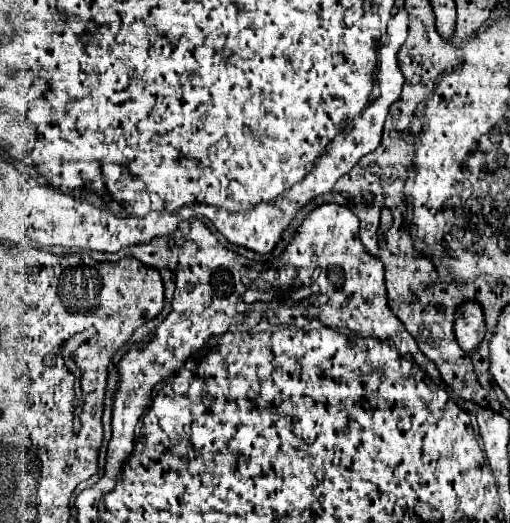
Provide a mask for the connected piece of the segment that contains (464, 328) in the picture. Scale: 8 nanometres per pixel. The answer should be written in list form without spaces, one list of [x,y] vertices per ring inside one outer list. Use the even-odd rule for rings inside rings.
[[[465,300],[457,308],[457,318],[455,318],[455,336],[459,346],[465,352],[473,352],[479,342],[485,336],[485,322],[483,322],[483,312],[479,302]]]

